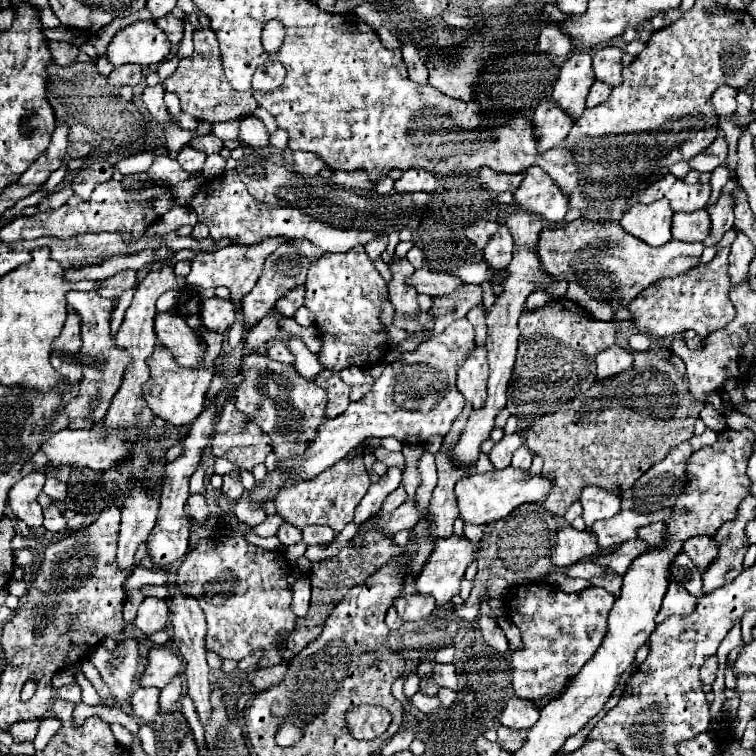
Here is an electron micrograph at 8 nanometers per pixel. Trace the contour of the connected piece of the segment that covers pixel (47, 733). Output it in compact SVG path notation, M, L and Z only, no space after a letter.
M45 718L43 722L41 722L41 726L39 726L39 732L37 732L37 738L35 738L35 748L37 750L43 750L45 746L47 746L47 742L51 740L51 736L53 734L57 734L57 730L59 730L59 722L55 720L55 718Z

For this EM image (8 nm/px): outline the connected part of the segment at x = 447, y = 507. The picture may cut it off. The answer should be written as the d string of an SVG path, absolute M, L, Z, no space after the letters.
M441 450L437 454L437 470L439 482L429 504L429 522L433 534L443 538L453 534L453 522L457 518L457 496L453 488L457 480L469 476L469 468L453 468L453 464L449 464L449 456L445 456L445 450Z

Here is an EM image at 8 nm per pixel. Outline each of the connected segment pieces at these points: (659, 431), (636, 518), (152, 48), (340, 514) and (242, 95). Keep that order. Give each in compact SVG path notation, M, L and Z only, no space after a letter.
M655 346L645 352L635 352L633 368L629 368L629 372L595 380L589 392L583 392L551 414L519 420L519 432L523 434L525 444L531 452L543 456L543 474L553 482L551 494L545 498L543 508L555 516L563 516L567 508L579 500L581 490L589 484L597 484L615 494L625 492L653 464L661 462L673 446L693 438L693 424L699 418L703 406L705 404L701 404L701 400L693 400L693 396L689 396L683 360L669 348Z
M659 510L651 514L639 514L639 512L619 512L617 516L609 520L601 520L593 526L589 526L589 532L595 532L597 544L601 550L607 550L611 546L619 546L625 540L637 538L637 530L651 522L663 522L671 516L671 510Z
M137 20L119 30L107 46L107 58L113 66L139 64L151 66L163 62L171 52L171 42L153 20Z
M357 456L351 462L341 460L313 480L301 480L297 484L289 482L287 486L283 486L281 494L275 500L277 514L297 528L311 526L311 524L325 524L325 526L331 526L335 532L341 532L353 520L355 506L365 496L369 484L371 484L369 474L365 470L361 456Z
M211 28L205 30L195 30L193 32L193 44L195 44L195 52L181 60L175 74L171 74L163 86L169 92L175 92L179 96L181 102L181 110L197 120L209 122L209 124L217 124L217 122L229 122L241 116L247 116L249 112L253 112L257 108L257 102L253 100L253 96L249 92L235 92L221 68L221 54L219 54L219 42L217 42L217 34Z

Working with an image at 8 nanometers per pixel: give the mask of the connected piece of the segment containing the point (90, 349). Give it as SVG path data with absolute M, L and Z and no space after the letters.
M69 292L67 302L73 304L77 314L81 316L81 336L83 336L83 348L81 348L81 358L85 362L83 366L83 382L79 386L79 392L75 398L69 400L65 406L65 412L69 418L89 418L93 416L97 422L105 418L107 408L117 394L117 388L121 386L121 376L125 374L125 364L129 364L129 354L121 352L117 348L115 338L111 336L111 314L117 308L117 300L101 298L97 292Z

